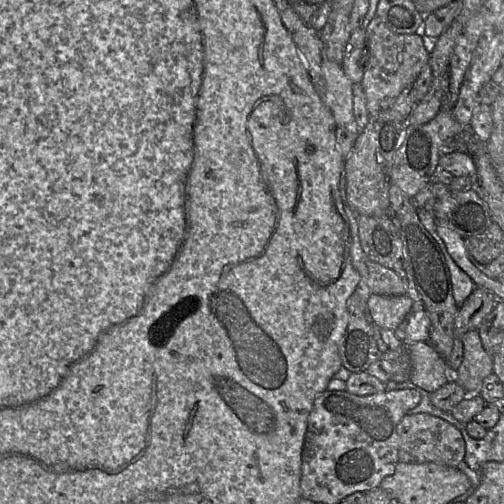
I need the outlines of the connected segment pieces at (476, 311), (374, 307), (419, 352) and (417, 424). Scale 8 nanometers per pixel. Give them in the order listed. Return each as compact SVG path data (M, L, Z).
M475 287L469 297L459 306L453 327L454 338L470 330L477 330L493 310L497 299L488 291Z
M371 294L367 307L373 323L380 329L394 331L405 319L413 304L407 295L378 295Z
M414 342L405 346L411 359L409 381L433 393L450 380L450 369L429 342Z
M426 413L406 414L396 430L400 437L398 461L403 463L434 462L449 467L458 467L465 455L465 441L458 428L446 420Z

